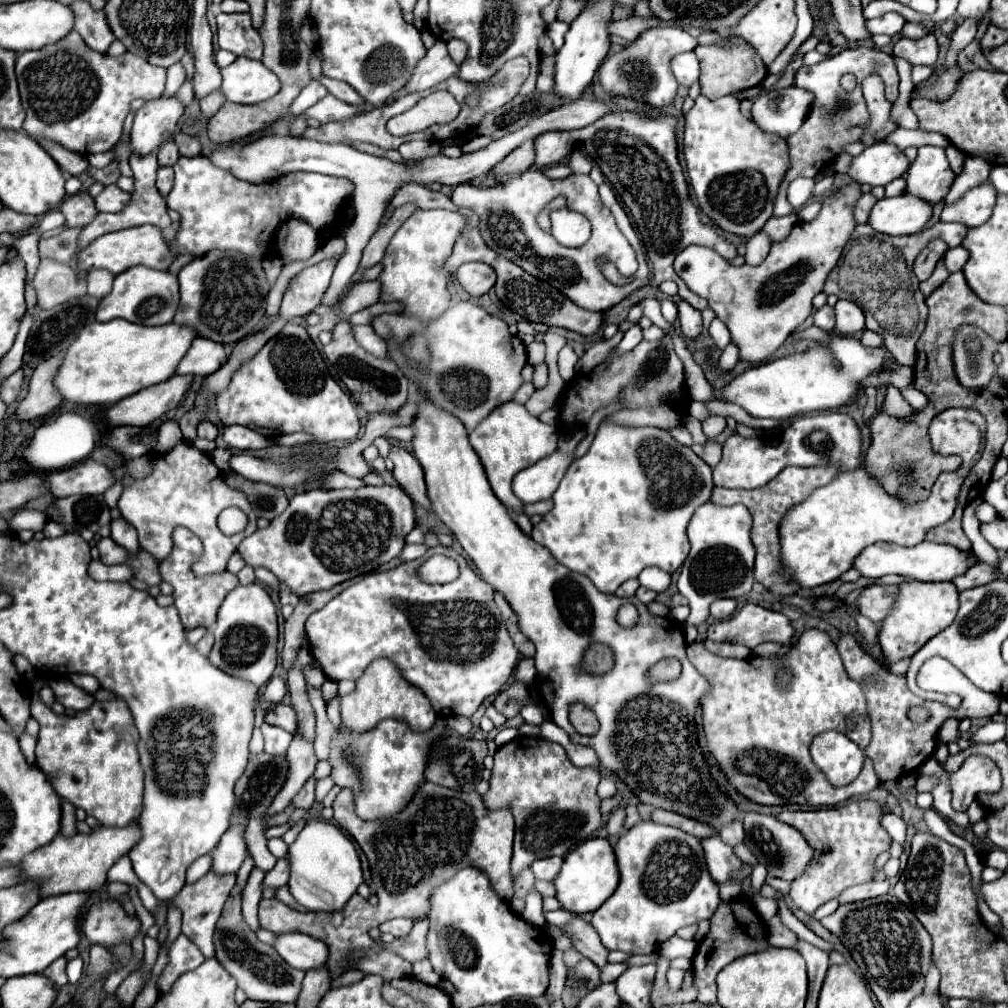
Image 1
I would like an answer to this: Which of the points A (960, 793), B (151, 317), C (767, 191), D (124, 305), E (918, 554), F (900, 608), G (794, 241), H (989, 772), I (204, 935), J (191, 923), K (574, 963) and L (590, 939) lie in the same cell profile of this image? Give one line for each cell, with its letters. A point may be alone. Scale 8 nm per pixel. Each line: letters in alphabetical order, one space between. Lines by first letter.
A H
B D
C
E
F
G
I J
K
L

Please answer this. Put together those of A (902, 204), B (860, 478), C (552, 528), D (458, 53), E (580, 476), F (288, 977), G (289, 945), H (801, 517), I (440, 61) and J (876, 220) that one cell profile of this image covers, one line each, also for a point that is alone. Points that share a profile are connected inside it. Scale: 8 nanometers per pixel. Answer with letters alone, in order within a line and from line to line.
A J
B H
C E
D
F
G
I

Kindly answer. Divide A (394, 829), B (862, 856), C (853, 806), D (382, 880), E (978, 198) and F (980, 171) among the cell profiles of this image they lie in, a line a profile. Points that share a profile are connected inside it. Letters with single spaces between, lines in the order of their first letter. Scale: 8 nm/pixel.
A D
B C
E
F

